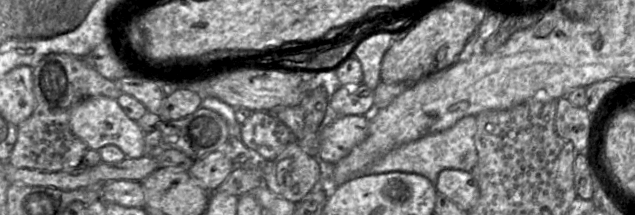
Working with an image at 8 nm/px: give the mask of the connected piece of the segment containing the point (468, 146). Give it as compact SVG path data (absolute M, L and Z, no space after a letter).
M476 115L465 116L446 130L426 135L392 150L370 166L366 170L366 175L388 172L416 173L426 177L435 185L439 173L444 169L471 172L478 163L478 153L475 146L476 131Z

